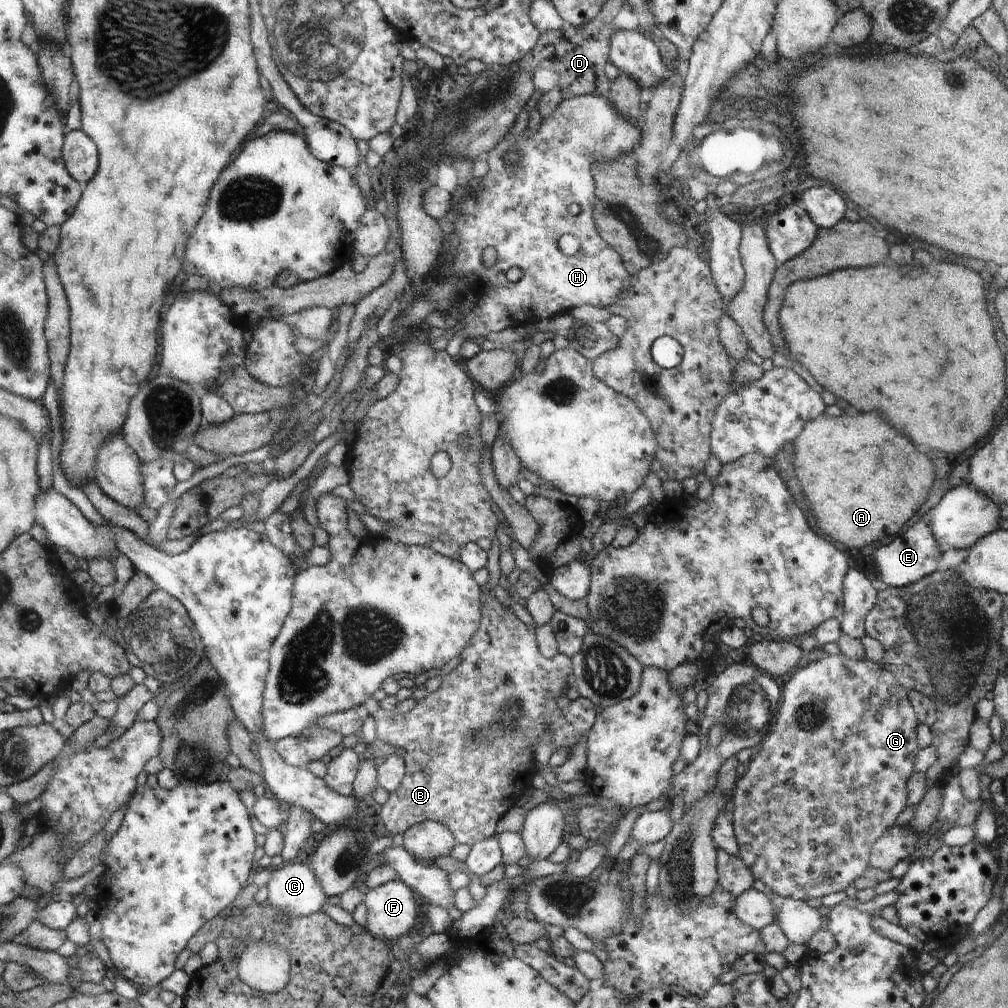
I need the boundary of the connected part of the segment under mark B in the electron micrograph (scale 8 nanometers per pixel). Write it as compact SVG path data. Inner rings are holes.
M484 584L480 610L479 632L471 645L460 654L460 664L442 678L438 690L428 693L404 714L382 708L371 714L376 723L376 736L406 752L403 757L406 772L400 786L375 813L392 837L403 835L411 826L424 821L440 822L450 829L456 843L468 846L494 836L500 818L513 812L516 800L532 788L532 779L537 774L534 752L539 736L549 730L553 753L563 749L570 756L572 748L591 732L598 720L595 703L580 696L566 698L564 716L566 676L572 672L573 662L560 653L548 659L539 650L535 628L522 623L511 608L502 606L489 584Z

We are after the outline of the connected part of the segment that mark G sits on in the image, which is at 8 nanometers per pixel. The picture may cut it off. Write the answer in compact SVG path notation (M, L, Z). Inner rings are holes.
M840 653L826 656L800 668L785 683L780 710L774 716L771 733L768 734L767 740L762 741L755 749L746 773L738 780L734 791L729 795L734 804L734 810L729 817L738 843L738 855L747 863L754 877L769 891L799 901L822 898L830 892L844 891L846 886L852 884L852 880L864 874L866 866L870 866L870 856L873 856L875 842L895 826L898 814L906 808L908 779L915 770L915 762L918 758L916 714L912 710L912 704L908 702L904 686L900 686L899 680L894 680L894 676L888 670L884 670L879 663L866 658L849 659Z

